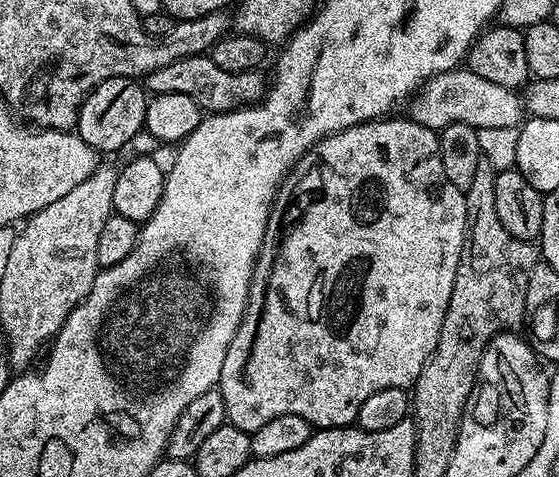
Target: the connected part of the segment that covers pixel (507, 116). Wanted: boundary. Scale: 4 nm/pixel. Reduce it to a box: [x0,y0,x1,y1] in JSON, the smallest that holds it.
[409,66,525,130]

